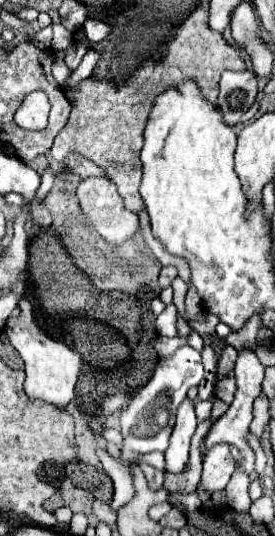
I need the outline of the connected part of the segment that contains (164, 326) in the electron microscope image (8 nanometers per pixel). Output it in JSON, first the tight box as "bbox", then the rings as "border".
{"bbox":[155,305,177,337],"border":[[[169,305],[169,307],[157,317],[157,321],[155,321],[157,333],[159,333],[159,335],[165,335],[165,337],[177,335],[175,319],[177,319],[177,309],[175,309],[175,305]]]}

